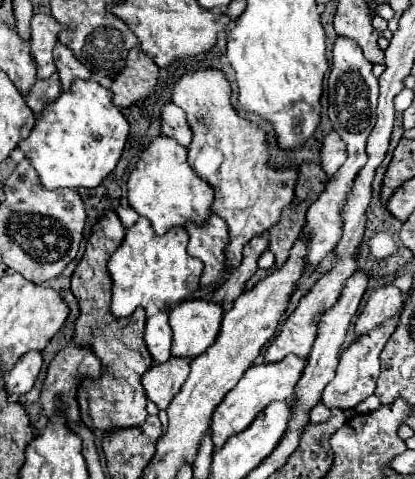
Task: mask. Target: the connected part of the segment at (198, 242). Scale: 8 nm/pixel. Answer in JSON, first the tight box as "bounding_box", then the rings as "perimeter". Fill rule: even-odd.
{"bounding_box":[185,214,229,288],"perimeter":[[[209,214],[209,220],[203,224],[187,222],[185,224],[189,232],[189,246],[187,252],[203,262],[203,274],[201,274],[201,288],[209,288],[215,280],[225,280],[225,246],[229,242],[225,220],[217,214]]]}

